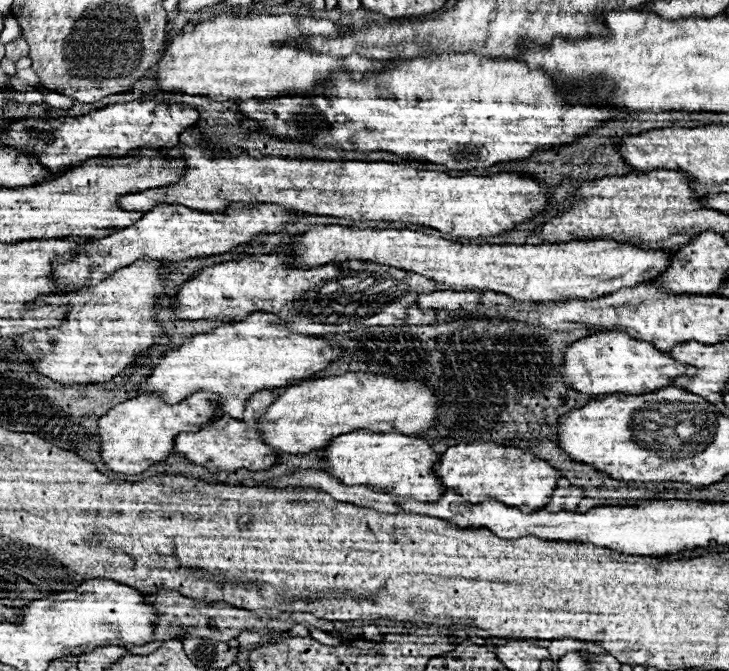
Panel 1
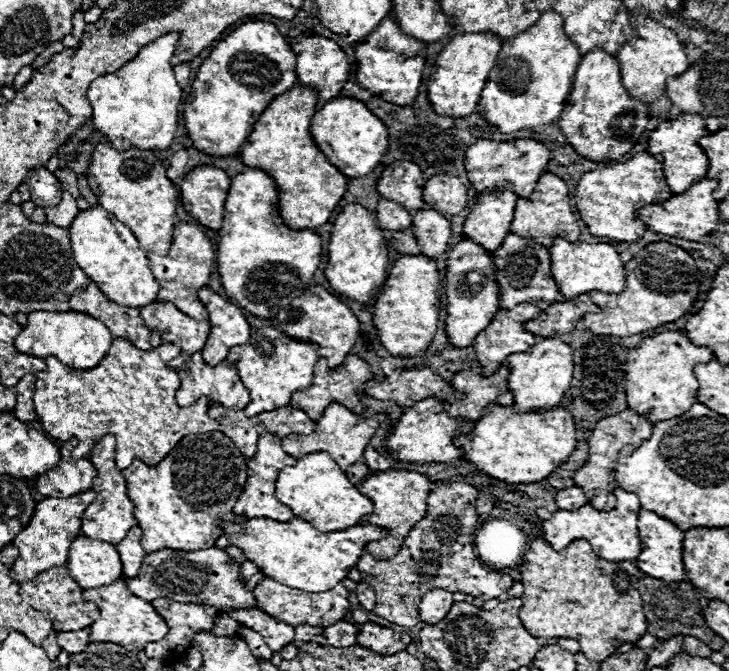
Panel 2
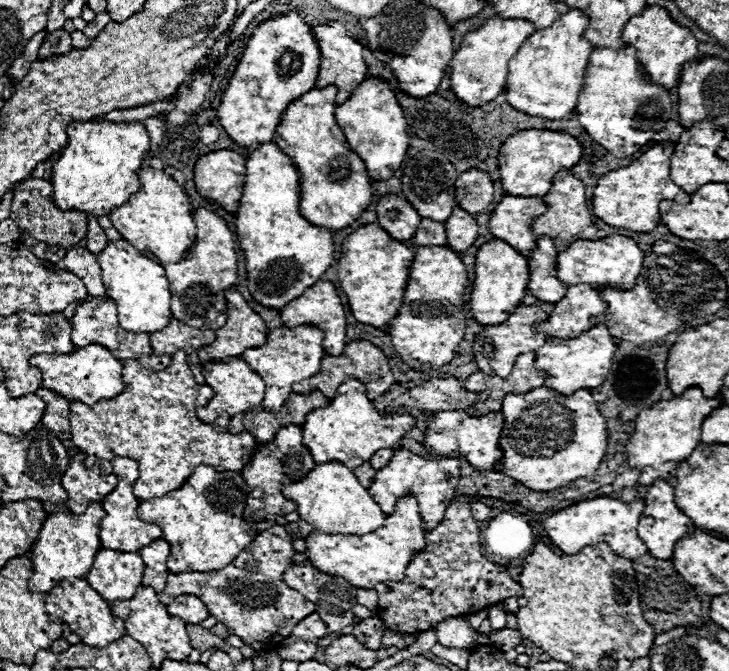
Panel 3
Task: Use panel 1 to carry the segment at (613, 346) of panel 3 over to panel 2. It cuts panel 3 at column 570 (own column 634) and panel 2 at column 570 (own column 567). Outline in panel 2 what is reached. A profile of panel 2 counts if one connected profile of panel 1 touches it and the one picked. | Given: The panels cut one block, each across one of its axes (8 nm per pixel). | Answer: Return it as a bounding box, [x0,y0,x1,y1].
[506,338,574,414]

